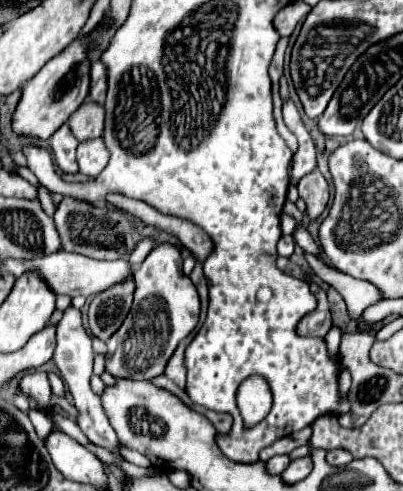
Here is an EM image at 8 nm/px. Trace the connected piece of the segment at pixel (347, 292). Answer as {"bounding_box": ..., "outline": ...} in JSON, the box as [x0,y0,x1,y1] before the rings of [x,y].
{"bounding_box":[305,253,379,321],"outline":[[[305,253],[305,259],[309,263],[309,267],[315,271],[315,275],[319,275],[325,283],[329,283],[331,287],[335,287],[345,303],[347,303],[347,311],[349,311],[349,317],[353,321],[357,321],[363,313],[365,307],[373,305],[379,301],[379,289],[367,281],[361,281],[361,279],[353,279],[329,265],[325,265],[321,259],[317,259],[315,255],[311,253]]]}

